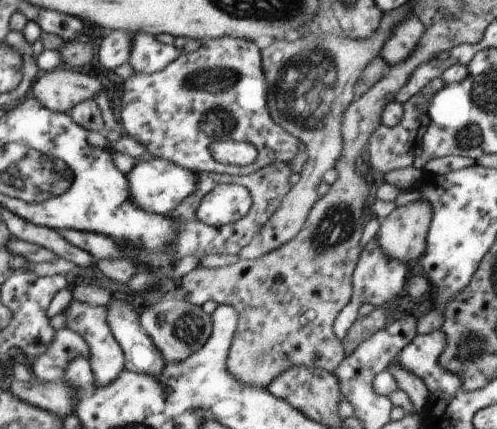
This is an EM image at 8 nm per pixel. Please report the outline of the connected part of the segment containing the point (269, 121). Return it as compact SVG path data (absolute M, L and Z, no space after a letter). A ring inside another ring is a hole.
M217 39L192 53L180 55L173 63L157 73L133 72L124 83L124 97L121 103L120 129L137 143L145 145L153 157L173 161L181 167L201 171L213 171L232 176L246 176L259 171L272 163L291 161L301 150L299 140L291 135L282 124L273 119L269 107L270 85L265 77L264 57L257 43L239 43L239 39ZM217 141L252 143L258 149L257 160L248 166L223 164L211 153L211 145Z

